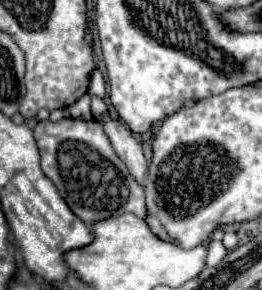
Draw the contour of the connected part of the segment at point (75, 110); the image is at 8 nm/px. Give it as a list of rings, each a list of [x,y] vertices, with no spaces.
[[[84,94],[80,100],[76,100],[70,108],[68,108],[72,118],[82,118],[82,120],[92,120],[90,114],[90,94]]]

